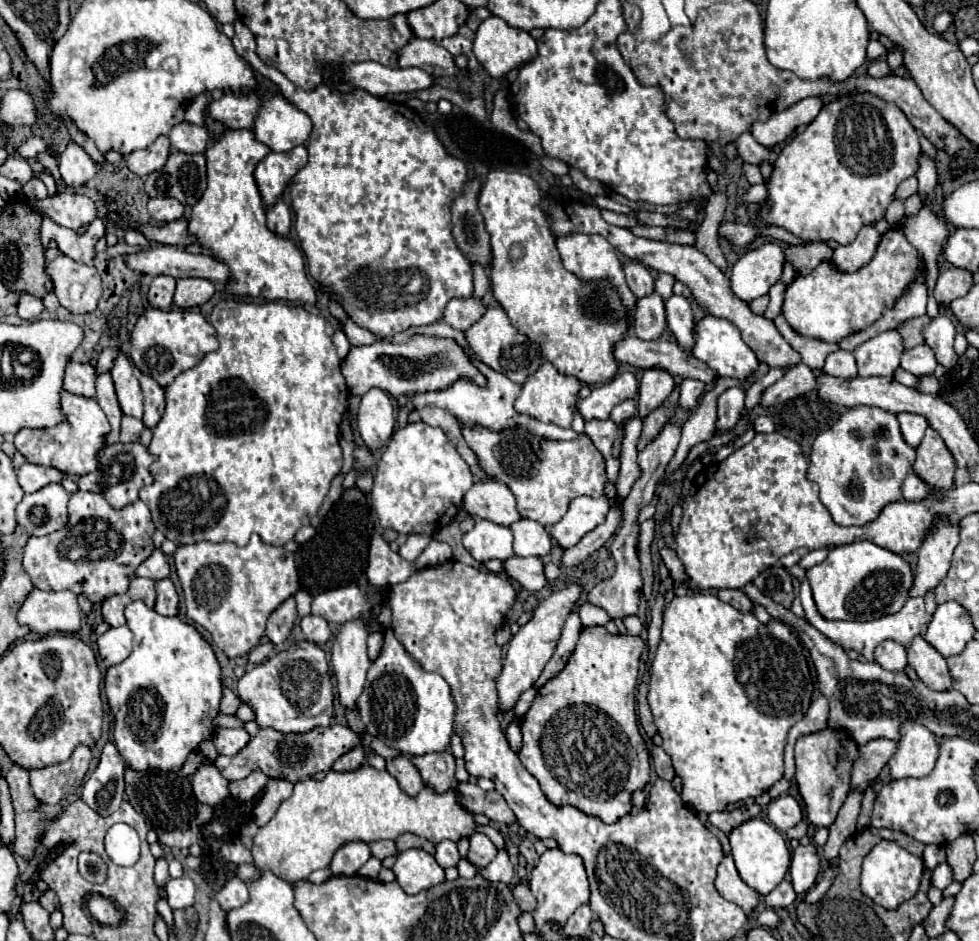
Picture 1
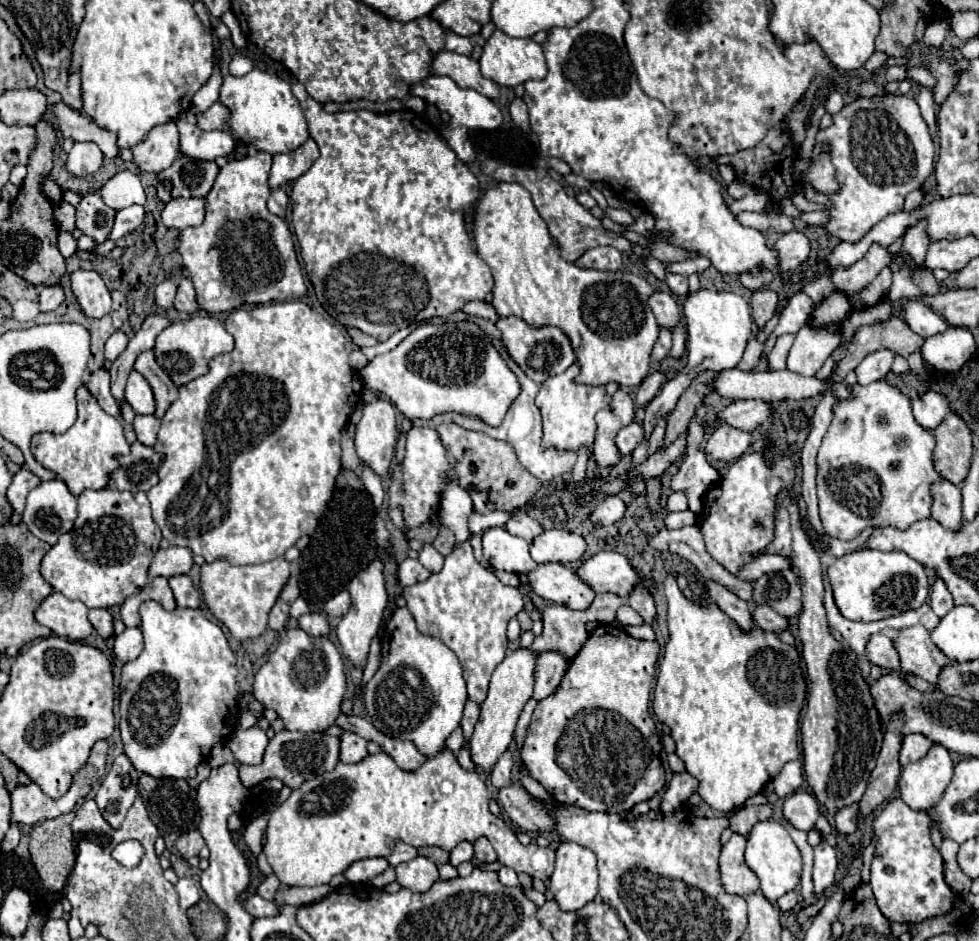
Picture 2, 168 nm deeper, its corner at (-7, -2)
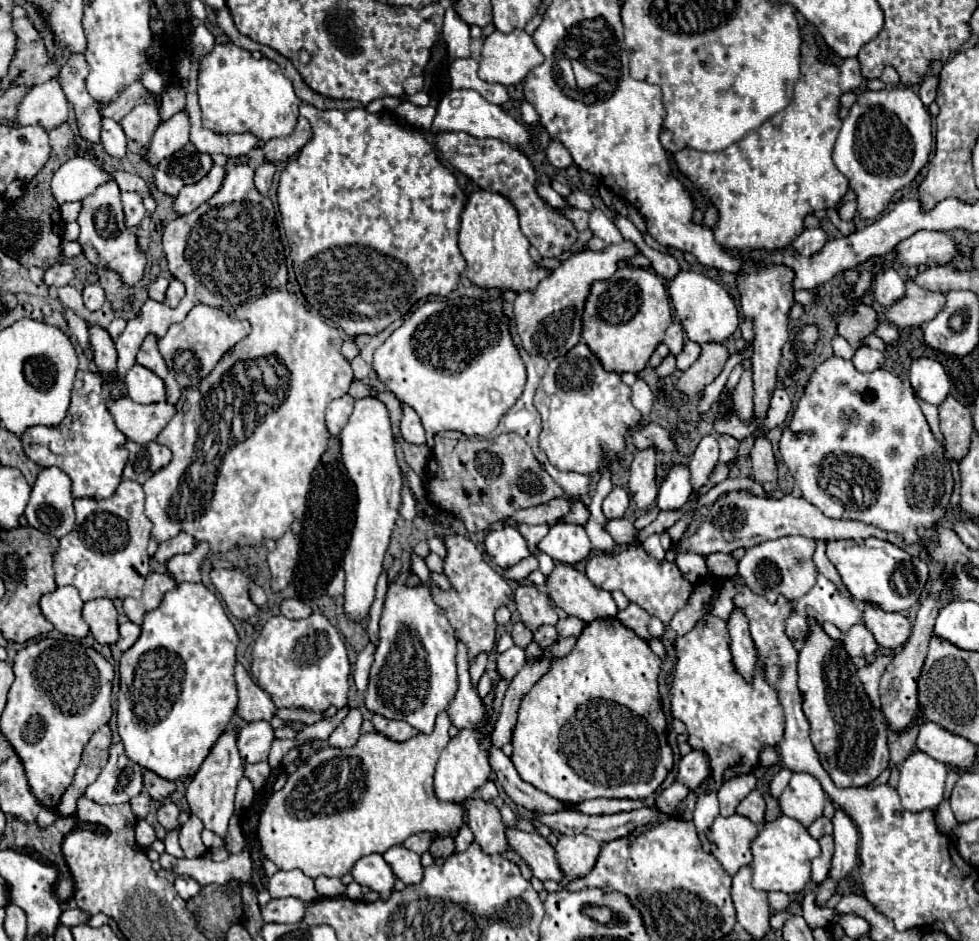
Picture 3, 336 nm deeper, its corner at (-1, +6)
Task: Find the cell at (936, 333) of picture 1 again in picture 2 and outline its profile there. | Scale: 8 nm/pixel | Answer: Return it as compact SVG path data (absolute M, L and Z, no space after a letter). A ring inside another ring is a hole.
M907 302L903 306L903 316L905 316L905 322L909 324L909 328L923 338L935 336L935 334L943 332L943 328L949 328L949 324L943 320L943 316L939 316L937 312L931 312L931 308L927 308L921 302Z

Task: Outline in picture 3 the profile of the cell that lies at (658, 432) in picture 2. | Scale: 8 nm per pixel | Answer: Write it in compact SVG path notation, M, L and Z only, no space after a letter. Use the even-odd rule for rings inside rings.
M641 450L635 454L629 470L629 492L637 510L655 506L659 486L655 482L655 450Z

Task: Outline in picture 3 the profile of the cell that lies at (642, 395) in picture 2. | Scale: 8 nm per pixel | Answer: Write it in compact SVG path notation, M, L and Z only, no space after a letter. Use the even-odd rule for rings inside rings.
M691 340L685 344L683 352L677 356L677 368L679 370L687 370L701 354L701 344L693 344Z

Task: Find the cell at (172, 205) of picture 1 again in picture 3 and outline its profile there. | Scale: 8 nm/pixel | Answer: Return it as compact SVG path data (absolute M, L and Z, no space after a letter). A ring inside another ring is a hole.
M213 166L203 180L199 180L197 184L185 186L175 198L175 210L179 214L189 214L195 208L199 208L203 202L207 202L221 188L225 172L227 172L225 166Z

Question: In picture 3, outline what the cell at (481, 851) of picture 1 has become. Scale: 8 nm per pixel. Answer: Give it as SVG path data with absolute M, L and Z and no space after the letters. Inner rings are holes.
M473 796L467 802L467 824L475 834L475 842L481 844L483 852L495 854L513 850L505 836L505 824L501 814L493 802L483 800L481 796Z

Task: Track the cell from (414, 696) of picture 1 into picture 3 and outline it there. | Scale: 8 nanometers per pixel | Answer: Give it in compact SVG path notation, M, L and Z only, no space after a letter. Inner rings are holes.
M399 582L389 584L379 626L381 626L379 630L381 642L375 652L371 680L369 680L369 688L365 694L365 706L375 714L381 714L385 718L405 720L411 726L415 726L419 732L429 734L435 726L437 714L449 708L449 702L453 700L455 690L457 690L457 668L455 668L457 640L455 640L453 626L449 624L445 612L437 608L433 594L427 586L419 584L419 586L409 588L407 584L399 584Z

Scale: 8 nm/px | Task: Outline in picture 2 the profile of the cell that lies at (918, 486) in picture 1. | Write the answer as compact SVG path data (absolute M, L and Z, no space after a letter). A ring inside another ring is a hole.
M937 480L935 484L931 484L931 496L933 496L931 518L937 520L947 530L959 530L961 490L947 480Z

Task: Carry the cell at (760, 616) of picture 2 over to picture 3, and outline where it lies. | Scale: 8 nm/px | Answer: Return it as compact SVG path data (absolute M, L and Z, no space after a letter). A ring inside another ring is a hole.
M793 612L787 618L787 634L791 640L805 640L805 632L809 632L809 624L805 616L799 616L797 612Z

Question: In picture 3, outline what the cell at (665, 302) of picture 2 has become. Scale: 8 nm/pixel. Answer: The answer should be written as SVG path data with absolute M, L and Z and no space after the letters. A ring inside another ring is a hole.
M673 320L673 324L665 330L665 344L669 346L669 350L671 350L673 356L681 354L683 340L685 340L685 332L681 328L681 322L679 320Z

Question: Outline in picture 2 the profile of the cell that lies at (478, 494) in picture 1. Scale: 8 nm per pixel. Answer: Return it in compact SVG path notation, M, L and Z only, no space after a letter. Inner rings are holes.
M513 510L509 522L507 522L503 528L505 528L509 534L513 534L513 536L525 538L527 542L531 542L535 536L539 536L539 534L543 532L541 524L539 524L537 520L533 520L533 518L531 518L527 512L523 512L523 510Z

